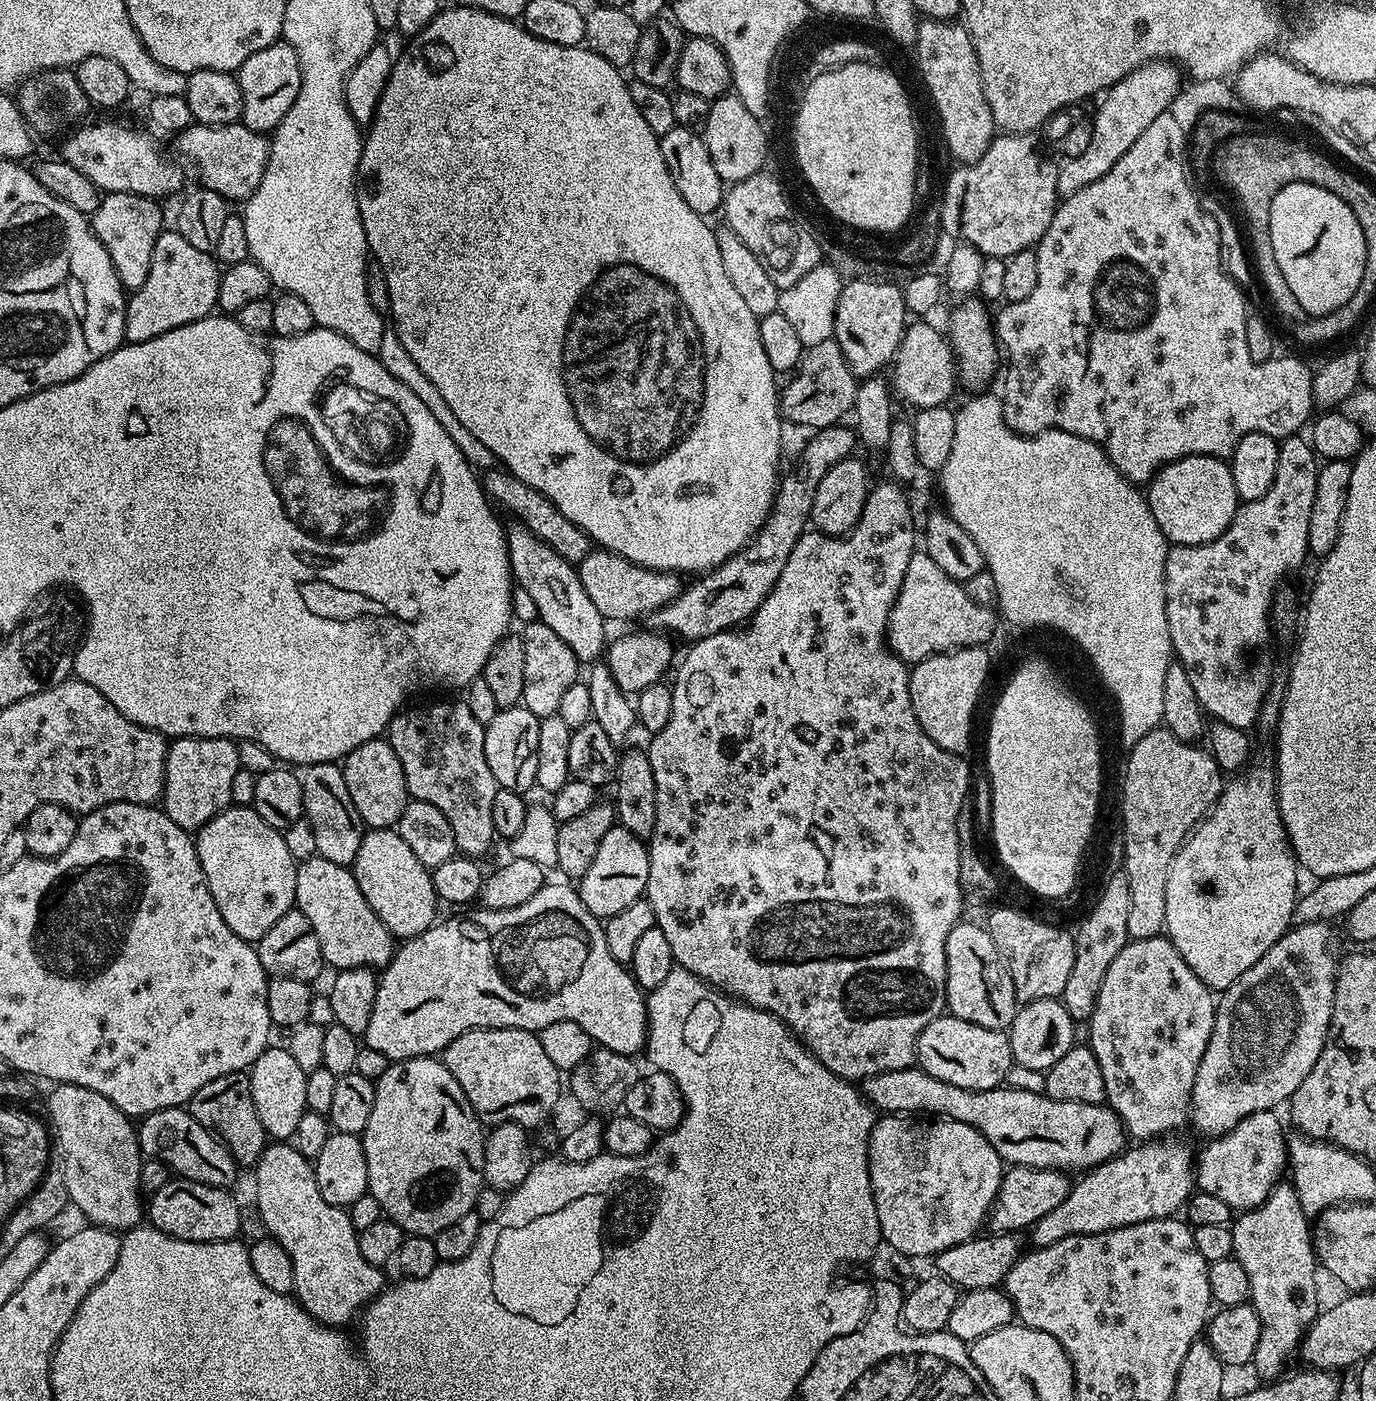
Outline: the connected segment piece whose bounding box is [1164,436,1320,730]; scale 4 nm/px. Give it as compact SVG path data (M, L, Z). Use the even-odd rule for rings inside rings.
M1288 436L1285 440L1279 441L1278 450L1278 470L1274 470L1274 482L1266 494L1257 500L1245 500L1239 505L1230 522L1230 526L1218 538L1214 538L1205 544L1198 546L1186 546L1177 544L1169 547L1168 557L1164 563L1164 597L1166 598L1166 622L1170 626L1170 642L1175 659L1186 670L1186 675L1190 678L1194 686L1194 694L1198 694L1198 702L1204 707L1205 713L1213 721L1221 724L1229 724L1235 728L1245 730L1251 729L1251 724L1255 725L1260 719L1260 711L1264 705L1264 700L1268 697L1268 689L1274 683L1272 677L1272 632L1268 629L1270 625L1270 613L1272 602L1277 595L1276 587L1280 584L1283 576L1291 574L1295 568L1300 568L1304 564L1304 556L1309 555L1308 535L1310 534L1310 506L1314 506L1316 501L1316 483L1318 482L1318 457L1311 443L1300 436Z

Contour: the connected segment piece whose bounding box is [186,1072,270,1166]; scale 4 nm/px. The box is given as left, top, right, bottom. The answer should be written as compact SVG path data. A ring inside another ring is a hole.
M244 1072L222 1074L222 1078L214 1078L214 1082L206 1082L198 1094L188 1101L187 1110L192 1116L227 1145L230 1154L240 1166L254 1166L260 1155L270 1143L268 1131L258 1118L258 1110L254 1110L254 1094L250 1090L250 1075Z

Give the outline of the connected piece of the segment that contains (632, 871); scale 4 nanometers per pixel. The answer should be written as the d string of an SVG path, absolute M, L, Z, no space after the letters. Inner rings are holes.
M619 826L606 830L606 838L602 838L598 846L598 854L594 854L594 862L590 862L590 870L580 877L578 881L578 891L586 910L598 918L607 918L618 914L618 910L626 910L630 902L641 899L645 895L648 886L648 875L650 874L650 862L648 861L648 845L643 839L630 830Z

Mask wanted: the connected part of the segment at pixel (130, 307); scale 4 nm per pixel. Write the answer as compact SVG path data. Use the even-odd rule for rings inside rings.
M175 230L160 233L154 242L154 258L146 282L131 293L124 313L124 338L129 344L141 344L158 334L166 334L178 326L193 324L204 316L213 315L217 307L218 286L222 268L215 255L190 246L186 238Z

